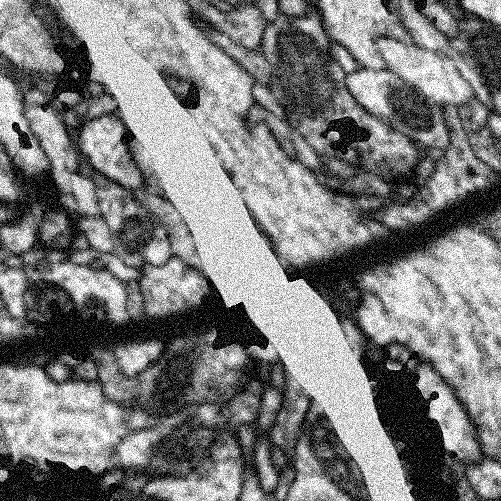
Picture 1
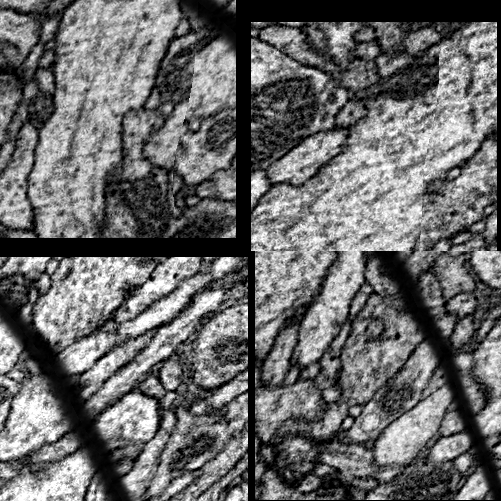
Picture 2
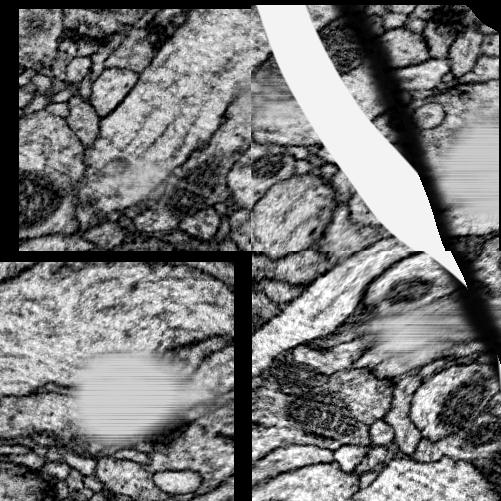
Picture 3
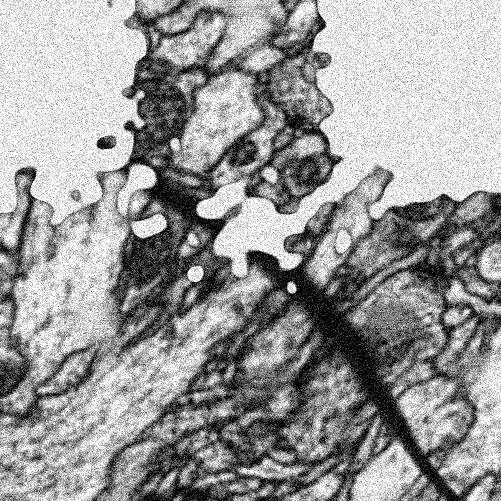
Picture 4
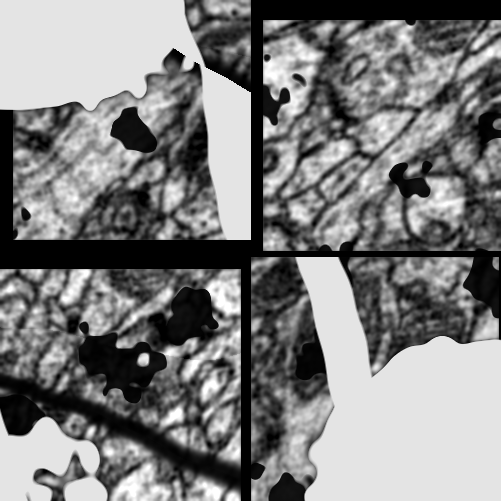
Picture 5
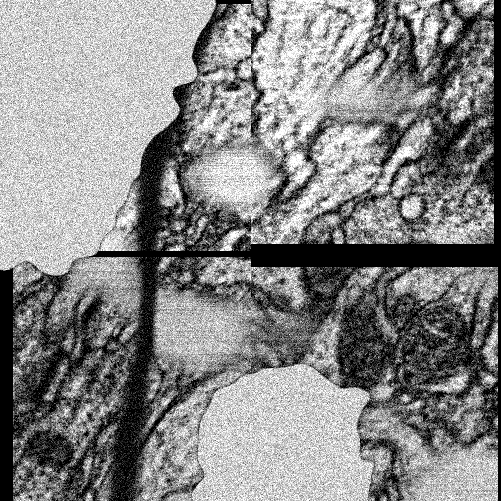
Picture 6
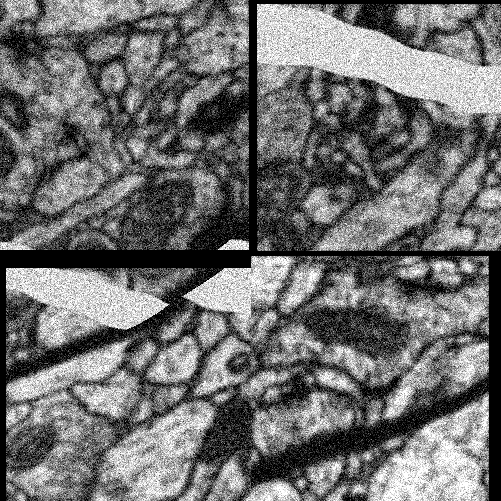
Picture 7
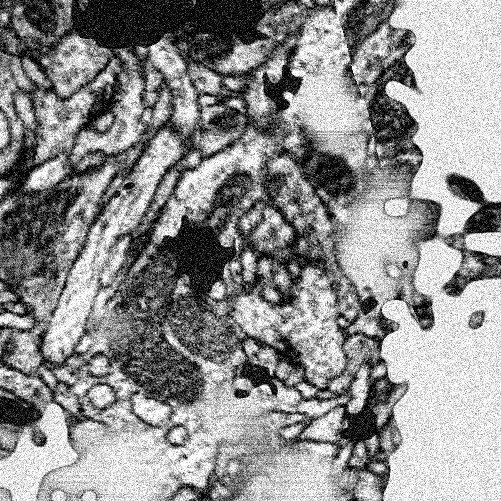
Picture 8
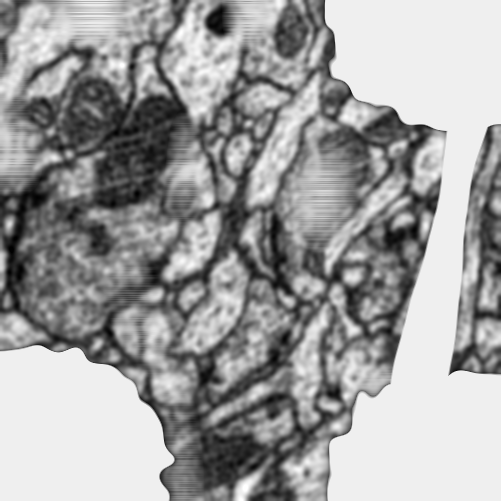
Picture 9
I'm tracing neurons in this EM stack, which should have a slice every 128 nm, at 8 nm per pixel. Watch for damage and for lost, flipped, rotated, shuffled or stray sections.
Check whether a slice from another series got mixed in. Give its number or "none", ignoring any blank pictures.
8

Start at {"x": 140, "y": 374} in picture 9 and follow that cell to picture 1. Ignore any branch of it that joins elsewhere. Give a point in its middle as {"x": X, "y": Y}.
{"x": 455, "y": 431}

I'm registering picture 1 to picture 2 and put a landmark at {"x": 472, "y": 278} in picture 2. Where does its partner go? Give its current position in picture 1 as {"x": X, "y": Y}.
{"x": 249, "y": 8}

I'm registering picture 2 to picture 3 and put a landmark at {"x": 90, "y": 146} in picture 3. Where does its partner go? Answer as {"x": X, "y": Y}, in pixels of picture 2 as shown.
{"x": 288, "y": 46}

